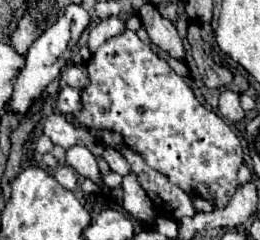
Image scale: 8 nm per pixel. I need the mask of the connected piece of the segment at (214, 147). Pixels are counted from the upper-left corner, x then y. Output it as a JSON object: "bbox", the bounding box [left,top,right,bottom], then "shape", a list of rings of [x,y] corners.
{"bbox":[79,30,243,208],"shape":[[[131,30],[103,42],[91,56],[89,64],[89,86],[81,92],[81,114],[79,124],[85,128],[109,130],[121,134],[125,144],[141,154],[141,158],[157,172],[165,174],[173,184],[185,190],[189,196],[201,196],[215,208],[225,208],[239,188],[237,172],[243,164],[243,148],[229,124],[207,110],[193,94],[183,76],[175,74],[169,64],[153,54],[153,50],[139,40]]]}

